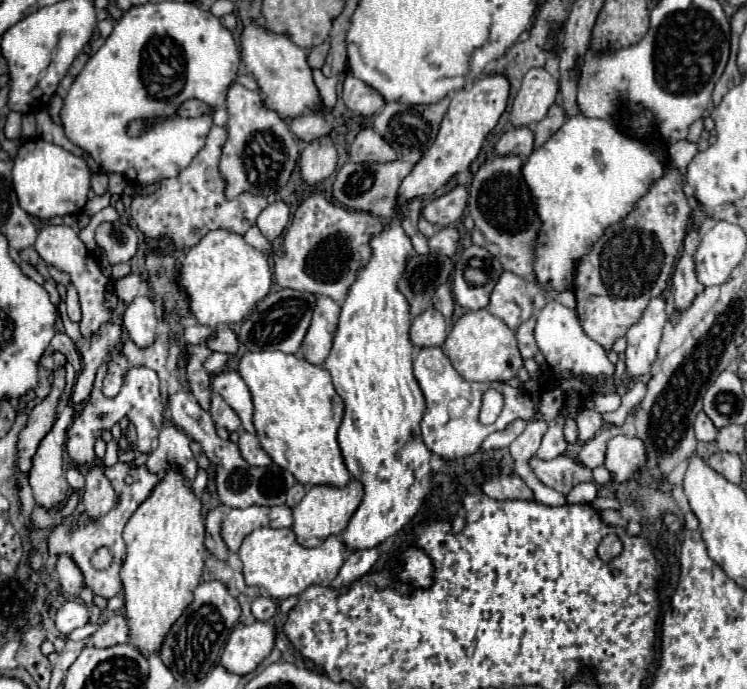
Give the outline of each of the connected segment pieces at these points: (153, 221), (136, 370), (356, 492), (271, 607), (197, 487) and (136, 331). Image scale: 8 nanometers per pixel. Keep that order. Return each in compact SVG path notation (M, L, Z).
M212 127L206 145L202 151L192 159L192 163L182 169L176 177L162 179L160 187L150 193L150 195L138 195L132 199L130 211L132 219L136 221L138 229L148 235L148 237L162 237L168 235L174 239L176 249L190 249L194 247L208 231L224 229L236 235L244 235L254 223L258 213L266 209L266 199L264 197L254 197L250 193L242 193L238 197L244 197L244 201L226 201L224 197L224 181L218 173L218 161L222 147L226 143L226 129L224 127Z
M102 363L98 367L96 373L96 381L94 381L94 389L82 409L82 413L78 417L74 417L72 425L68 427L66 433L66 451L68 457L76 463L76 465L94 465L94 443L102 437L104 429L112 429L116 423L120 423L124 417L136 427L136 447L140 453L150 453L152 451L152 439L158 437L160 427L162 427L162 401L160 401L160 391L158 391L158 375L152 369L146 367L132 367L126 374L122 391L108 399L102 395L102 379L106 375L106 365Z
M354 479L344 489L336 489L336 487L328 487L328 485L310 487L306 497L292 509L292 517L294 517L292 531L296 533L296 541L302 547L314 547L330 535L340 535L344 531L344 527L348 525L350 517L354 515L354 511L358 509L360 501L362 501L362 485Z
M256 597L254 603L252 603L252 615L258 619L258 621L270 621L276 613L276 603L270 599L270 597Z
M200 469L196 479L192 481L192 489L194 489L196 495L202 495L206 491L206 487L208 487L208 473L204 469Z
M136 297L124 311L124 329L138 347L150 347L154 343L156 323L154 303L148 297Z

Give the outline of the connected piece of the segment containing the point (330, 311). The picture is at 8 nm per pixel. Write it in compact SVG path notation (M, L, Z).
M320 297L314 309L310 329L300 347L308 363L322 365L324 359L328 357L334 333L338 329L338 317L340 317L340 307L330 297Z

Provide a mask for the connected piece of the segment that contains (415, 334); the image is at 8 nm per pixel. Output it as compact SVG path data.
M434 307L426 309L426 313L418 315L410 327L410 341L416 347L440 347L446 341L446 323L442 313Z

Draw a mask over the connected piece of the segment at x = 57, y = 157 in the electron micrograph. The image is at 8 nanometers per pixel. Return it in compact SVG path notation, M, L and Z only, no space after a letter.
M44 139L26 141L14 157L12 175L14 175L14 191L18 203L32 217L50 219L50 217L78 215L82 213L88 201L90 169L86 161L56 143Z

